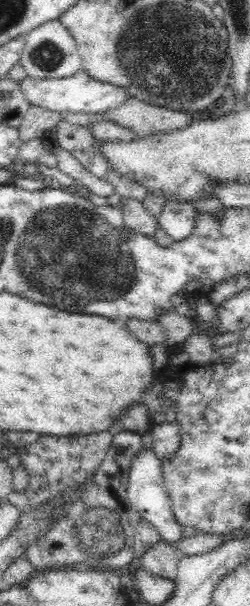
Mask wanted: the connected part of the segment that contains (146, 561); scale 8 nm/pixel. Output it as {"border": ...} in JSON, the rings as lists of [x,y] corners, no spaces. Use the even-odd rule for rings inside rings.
{"border":[[[160,540],[140,555],[140,565],[152,575],[173,580],[181,556],[171,544]]]}

